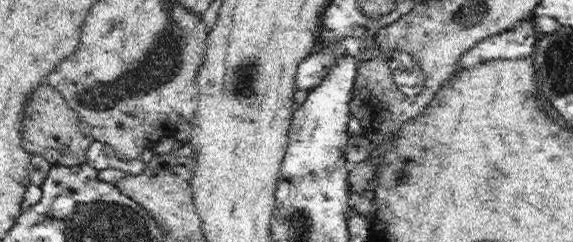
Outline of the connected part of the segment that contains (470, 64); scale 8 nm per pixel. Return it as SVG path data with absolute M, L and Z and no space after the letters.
M532 16L518 23L515 28L478 42L471 50L461 54L459 71L472 69L485 61L523 58L534 54L537 33Z

